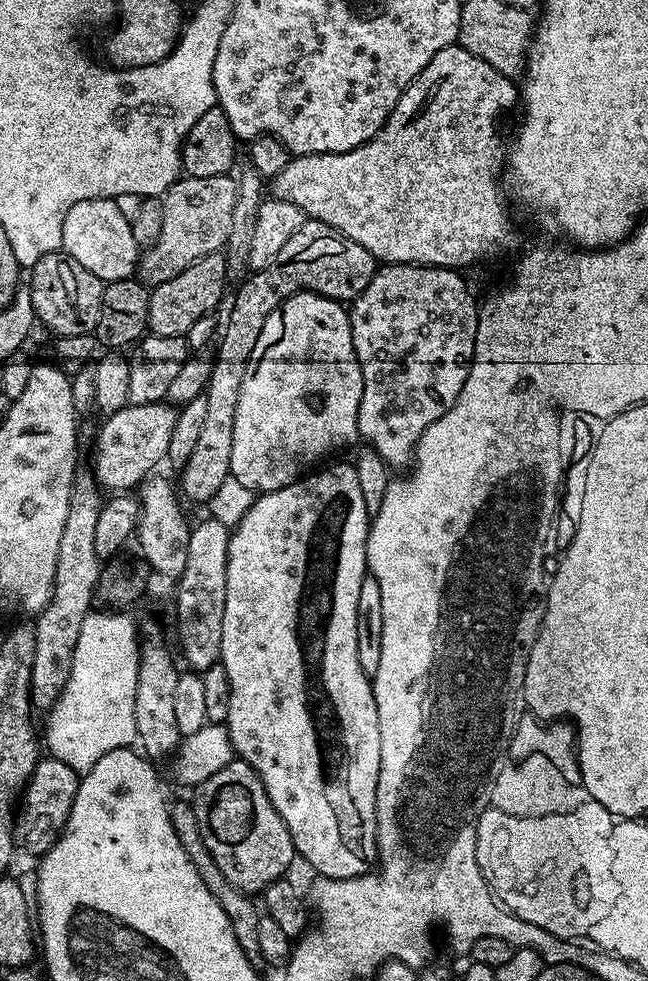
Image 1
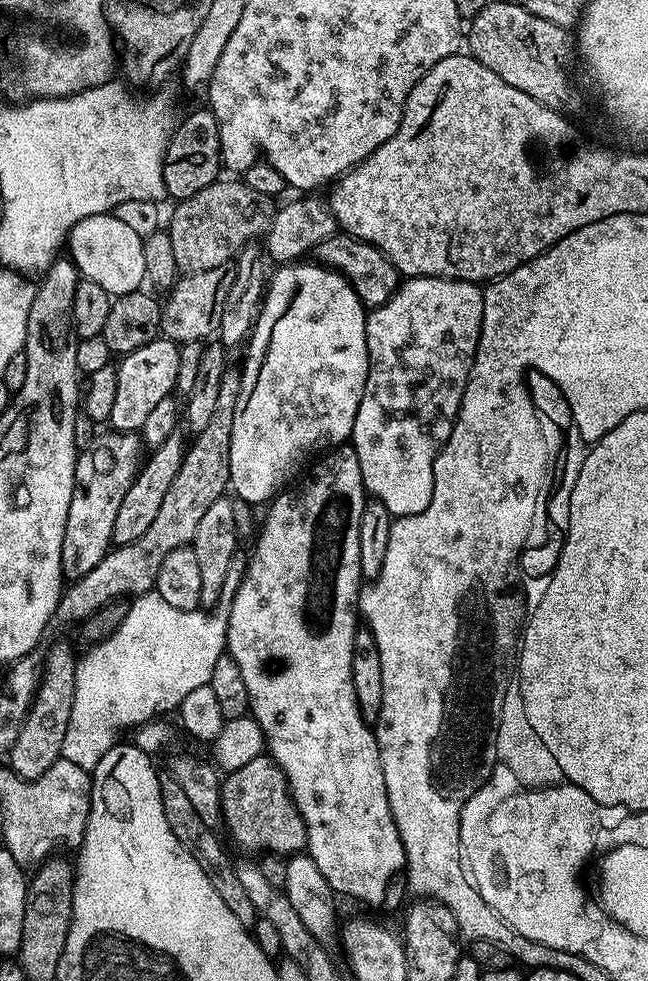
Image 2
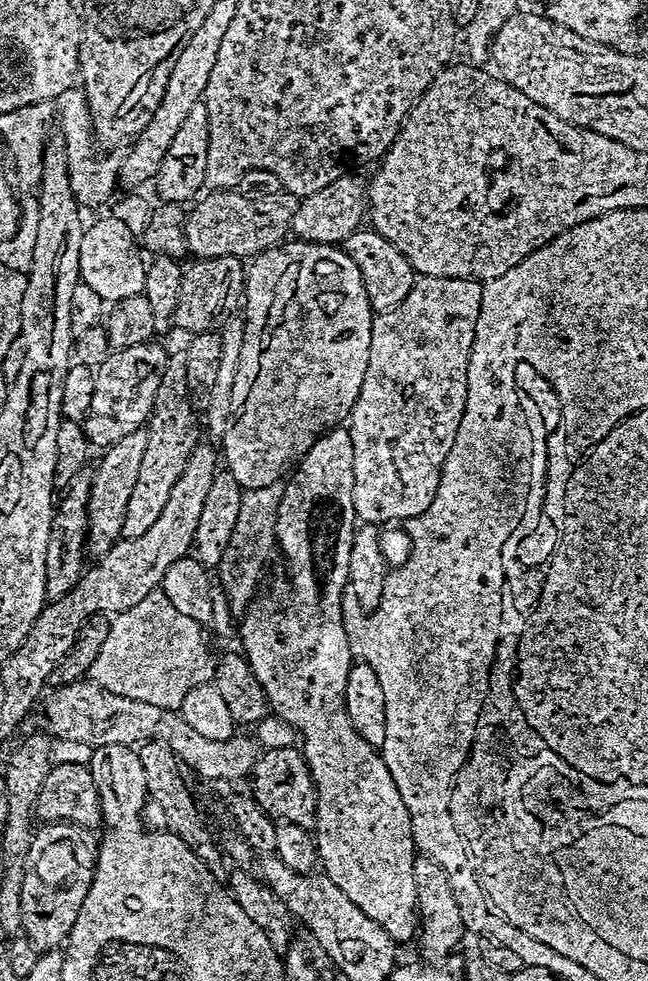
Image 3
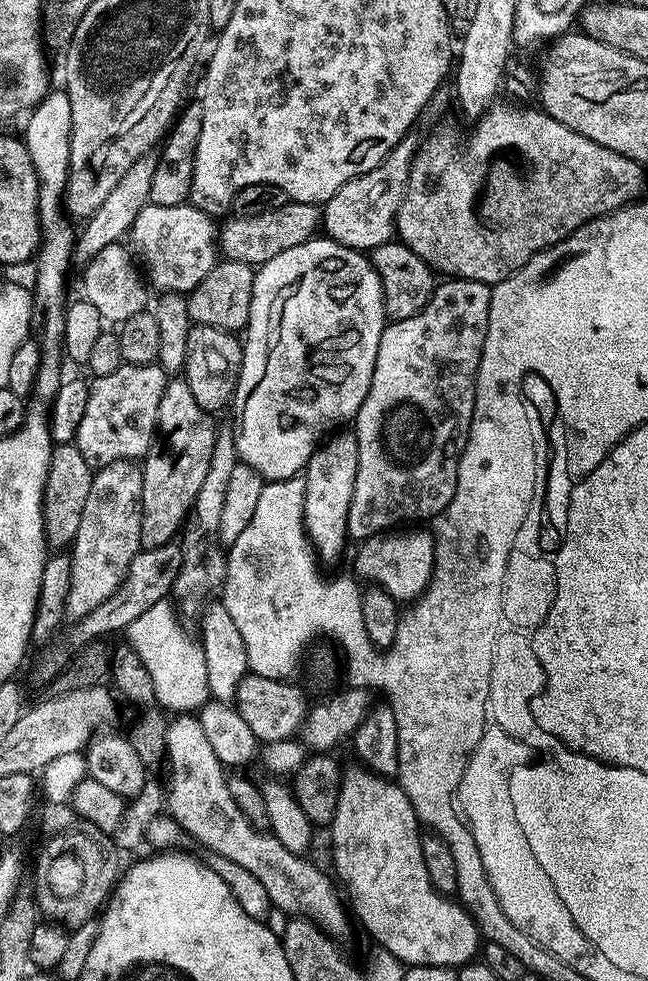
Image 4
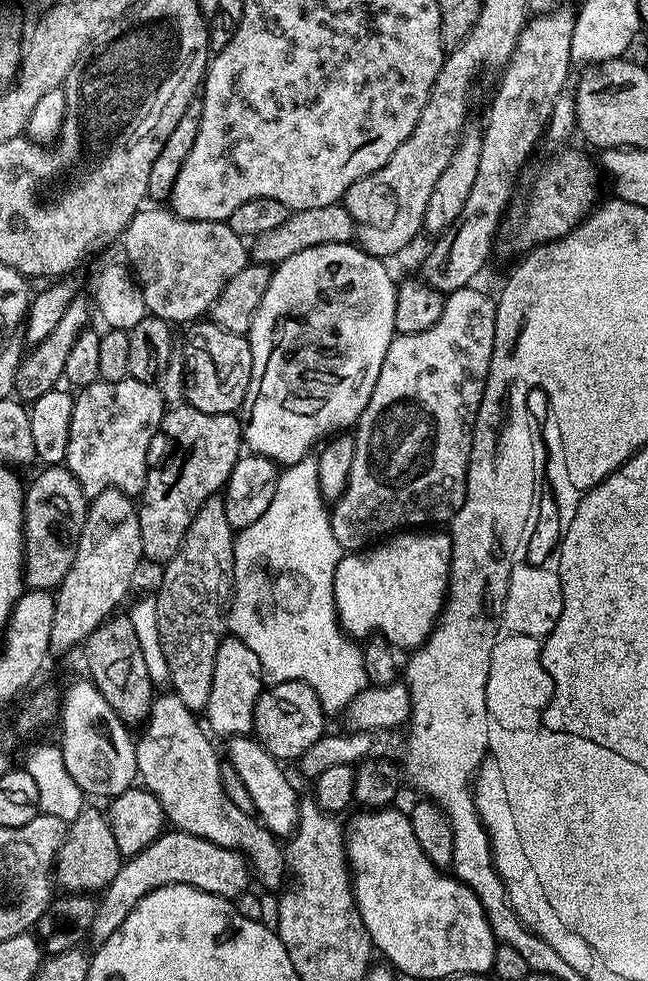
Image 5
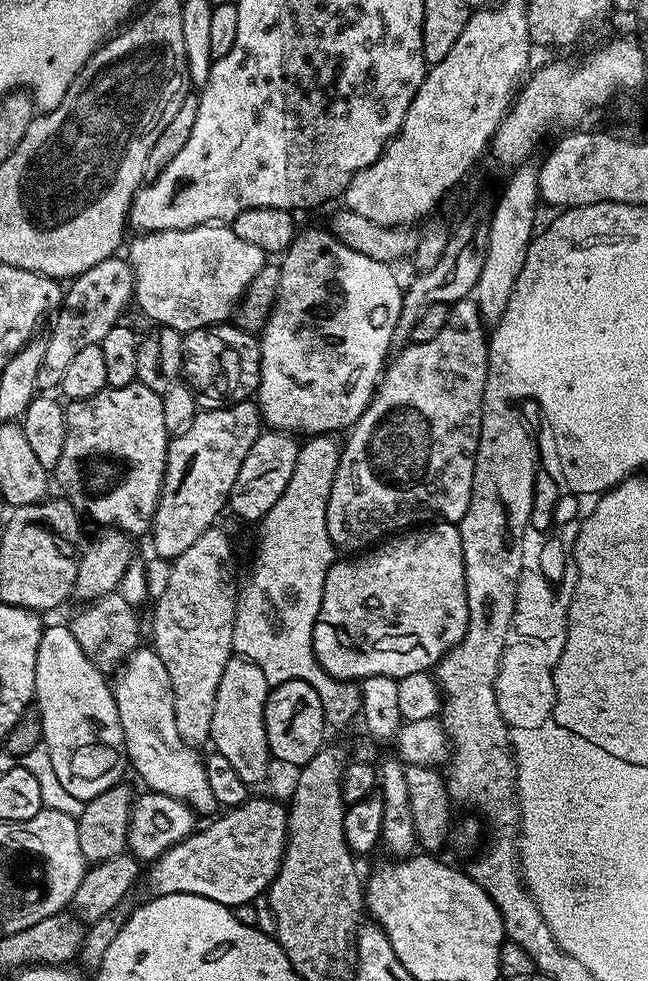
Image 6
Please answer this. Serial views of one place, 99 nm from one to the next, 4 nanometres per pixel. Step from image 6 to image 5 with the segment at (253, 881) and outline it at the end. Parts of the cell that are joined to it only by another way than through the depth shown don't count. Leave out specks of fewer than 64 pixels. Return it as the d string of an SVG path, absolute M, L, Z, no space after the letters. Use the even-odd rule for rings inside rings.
M165 830L138 855L127 857L121 863L118 874L114 874L107 888L103 889L92 923L91 943L94 942L93 945L96 946L103 944L126 920L126 914L130 914L134 905L156 888L167 884L189 884L203 892L213 892L215 896L235 898L249 887L248 880L250 881L250 865L233 848L223 848L179 830Z

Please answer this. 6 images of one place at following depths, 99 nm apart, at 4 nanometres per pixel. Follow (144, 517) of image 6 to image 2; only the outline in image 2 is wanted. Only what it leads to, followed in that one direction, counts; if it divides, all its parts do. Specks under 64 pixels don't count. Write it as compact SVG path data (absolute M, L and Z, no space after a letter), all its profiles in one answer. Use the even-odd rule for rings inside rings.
M157 338L146 346L127 353L124 360L116 368L116 393L114 406L110 406L107 418L109 425L115 431L125 434L135 433L143 426L160 399L173 395L172 387L178 384L178 366L180 365L180 348L176 341L167 338Z

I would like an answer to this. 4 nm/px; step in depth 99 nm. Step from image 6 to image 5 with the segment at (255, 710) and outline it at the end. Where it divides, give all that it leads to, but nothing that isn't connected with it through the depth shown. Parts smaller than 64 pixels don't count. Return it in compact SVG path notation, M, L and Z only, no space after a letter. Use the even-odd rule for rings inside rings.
M225 635L214 654L213 682L206 709L207 727L213 733L216 731L221 738L249 735L254 722L254 706L261 691L260 663L254 650L250 650L250 646L246 646L246 642L242 642L237 636Z

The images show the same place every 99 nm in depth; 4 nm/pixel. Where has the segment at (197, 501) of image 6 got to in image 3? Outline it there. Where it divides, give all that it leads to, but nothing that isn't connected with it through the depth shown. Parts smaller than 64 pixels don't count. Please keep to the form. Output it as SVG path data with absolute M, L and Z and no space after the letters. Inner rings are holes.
M183 371L175 372L171 373L170 378L165 379L164 387L160 389L156 399L154 415L150 421L151 443L148 445L145 462L141 468L138 494L133 496L128 516L125 518L123 535L127 539L142 537L158 522L178 480L185 472L192 452L202 440L202 436L200 436L202 424L199 419L196 421L197 409L194 407L188 391L185 373Z

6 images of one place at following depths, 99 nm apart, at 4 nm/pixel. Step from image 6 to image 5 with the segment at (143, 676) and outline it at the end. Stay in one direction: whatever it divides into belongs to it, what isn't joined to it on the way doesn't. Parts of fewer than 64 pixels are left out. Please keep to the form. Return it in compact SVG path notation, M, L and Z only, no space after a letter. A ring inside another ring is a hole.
M175 694L155 697L151 715L146 721L148 732L142 733L136 740L139 779L143 787L158 798L167 823L173 829L209 840L223 848L233 848L248 861L255 879L257 876L266 887L279 889L286 880L285 849L255 815L238 810L238 806L226 798L220 777L221 757L216 757L216 748L208 741L209 733L202 724L200 729L196 719Z

